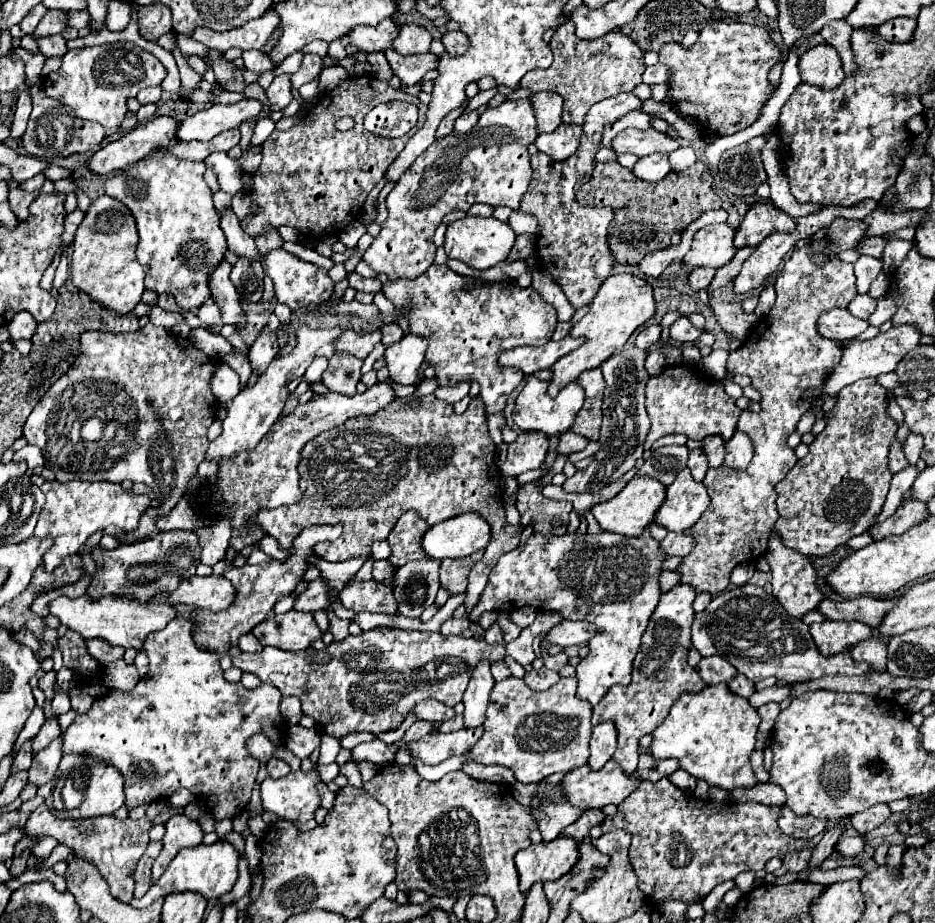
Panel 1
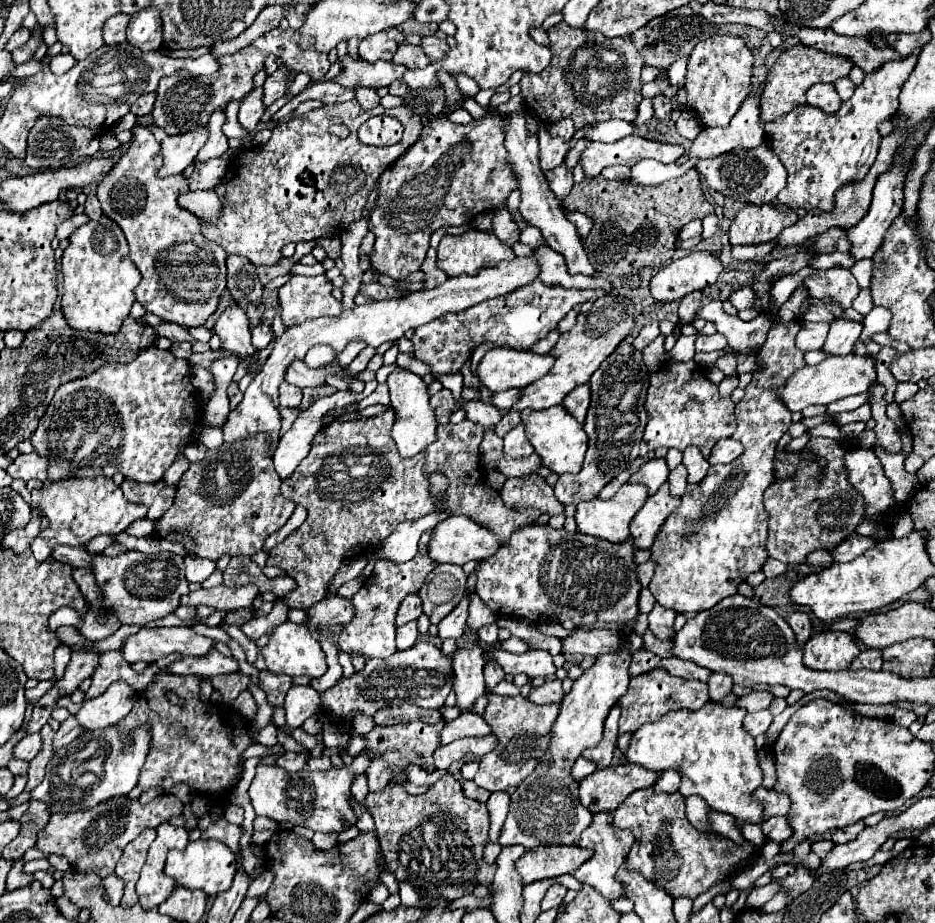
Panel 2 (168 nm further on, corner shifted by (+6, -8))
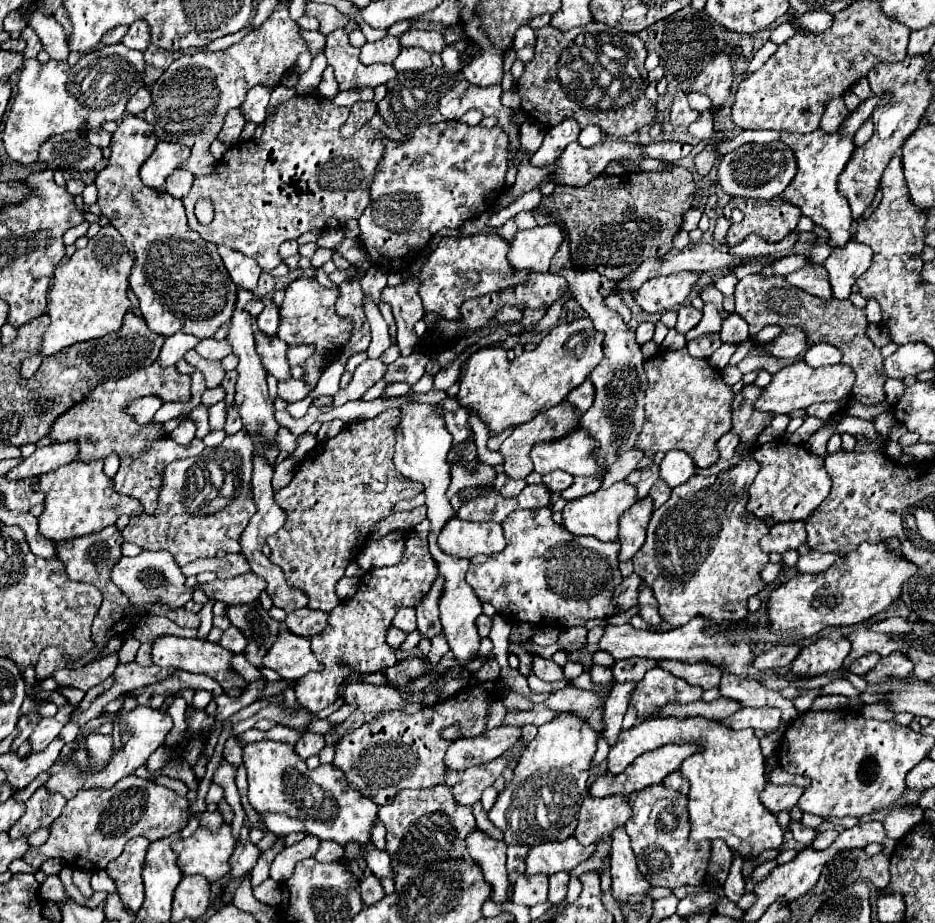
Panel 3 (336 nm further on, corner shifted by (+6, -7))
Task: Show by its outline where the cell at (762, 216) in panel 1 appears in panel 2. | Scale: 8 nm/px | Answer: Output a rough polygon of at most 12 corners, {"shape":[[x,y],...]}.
{"shape":[[745,205],[729,225],[731,245],[775,239],[797,211]]}

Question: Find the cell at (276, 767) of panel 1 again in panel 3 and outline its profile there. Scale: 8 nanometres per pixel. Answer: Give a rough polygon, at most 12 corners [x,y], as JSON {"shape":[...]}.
{"shape":[[315,732],[295,744],[297,756],[307,760],[323,748],[323,736]]}

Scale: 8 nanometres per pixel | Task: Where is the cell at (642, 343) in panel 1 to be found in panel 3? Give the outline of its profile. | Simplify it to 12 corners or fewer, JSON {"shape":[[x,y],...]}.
{"shape":[[641,322],[635,330],[637,342],[645,344],[653,338],[655,324]]}

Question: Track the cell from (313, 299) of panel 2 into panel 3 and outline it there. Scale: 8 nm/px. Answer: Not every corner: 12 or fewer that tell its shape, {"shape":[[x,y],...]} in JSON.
{"shape":[[297,278],[285,290],[277,336],[315,344],[305,368],[313,388],[349,340],[335,314],[337,288]]}

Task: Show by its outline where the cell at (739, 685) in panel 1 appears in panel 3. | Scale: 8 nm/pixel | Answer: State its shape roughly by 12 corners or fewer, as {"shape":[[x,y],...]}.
{"shape":[[659,662],[677,678],[703,690],[719,688],[721,670],[705,664]]}

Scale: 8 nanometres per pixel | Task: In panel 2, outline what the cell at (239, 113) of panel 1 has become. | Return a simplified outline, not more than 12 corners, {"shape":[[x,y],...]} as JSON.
{"shape":[[207,129],[161,141],[157,177],[183,173],[207,141]]}

